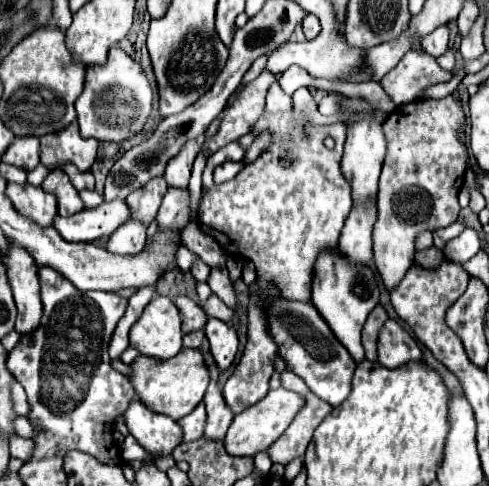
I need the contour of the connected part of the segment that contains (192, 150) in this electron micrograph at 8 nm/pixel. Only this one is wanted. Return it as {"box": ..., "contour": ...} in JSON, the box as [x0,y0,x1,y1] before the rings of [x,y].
{"box":[165,139,199,187],"contour":[[[191,139],[181,147],[181,151],[175,157],[171,157],[167,161],[165,179],[171,187],[187,187],[189,185],[191,167],[193,167],[197,153],[199,153],[199,145],[197,145],[195,139]]]}

